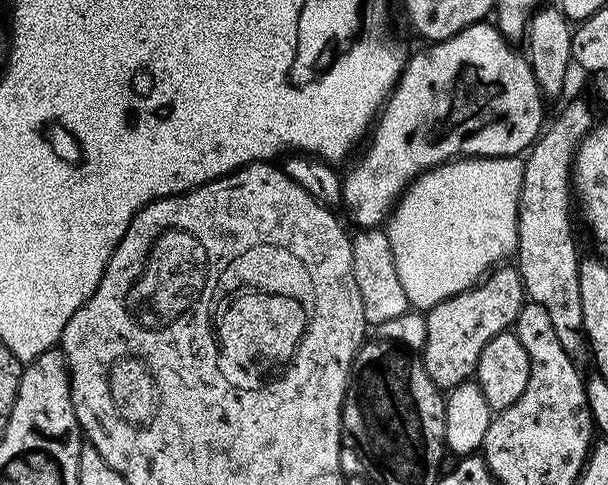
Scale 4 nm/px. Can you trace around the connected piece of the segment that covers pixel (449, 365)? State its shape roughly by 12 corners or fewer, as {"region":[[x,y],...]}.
{"region":[[504,263],[426,313],[422,360],[441,391],[475,374],[526,303]]}

